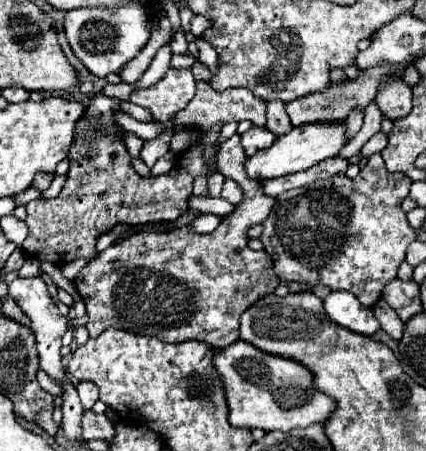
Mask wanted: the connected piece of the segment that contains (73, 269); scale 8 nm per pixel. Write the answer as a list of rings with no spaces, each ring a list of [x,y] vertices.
[[[84,258],[76,259],[72,262],[66,263],[61,268],[61,272],[63,276],[65,276],[67,279],[73,281],[77,277],[77,274],[83,269],[83,267],[88,263]]]

